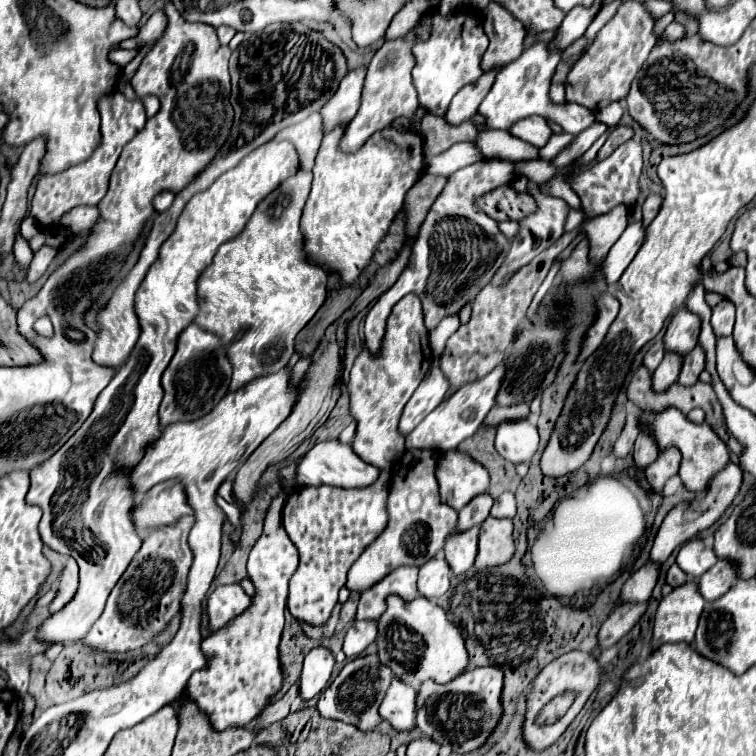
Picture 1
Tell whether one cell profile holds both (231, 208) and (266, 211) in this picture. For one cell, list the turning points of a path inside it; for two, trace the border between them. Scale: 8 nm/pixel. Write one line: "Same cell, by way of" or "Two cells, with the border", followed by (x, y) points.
Two cells, with the border (244, 229), (244, 225), (247, 223), (247, 220), (251, 219), (259, 202), (271, 193)

